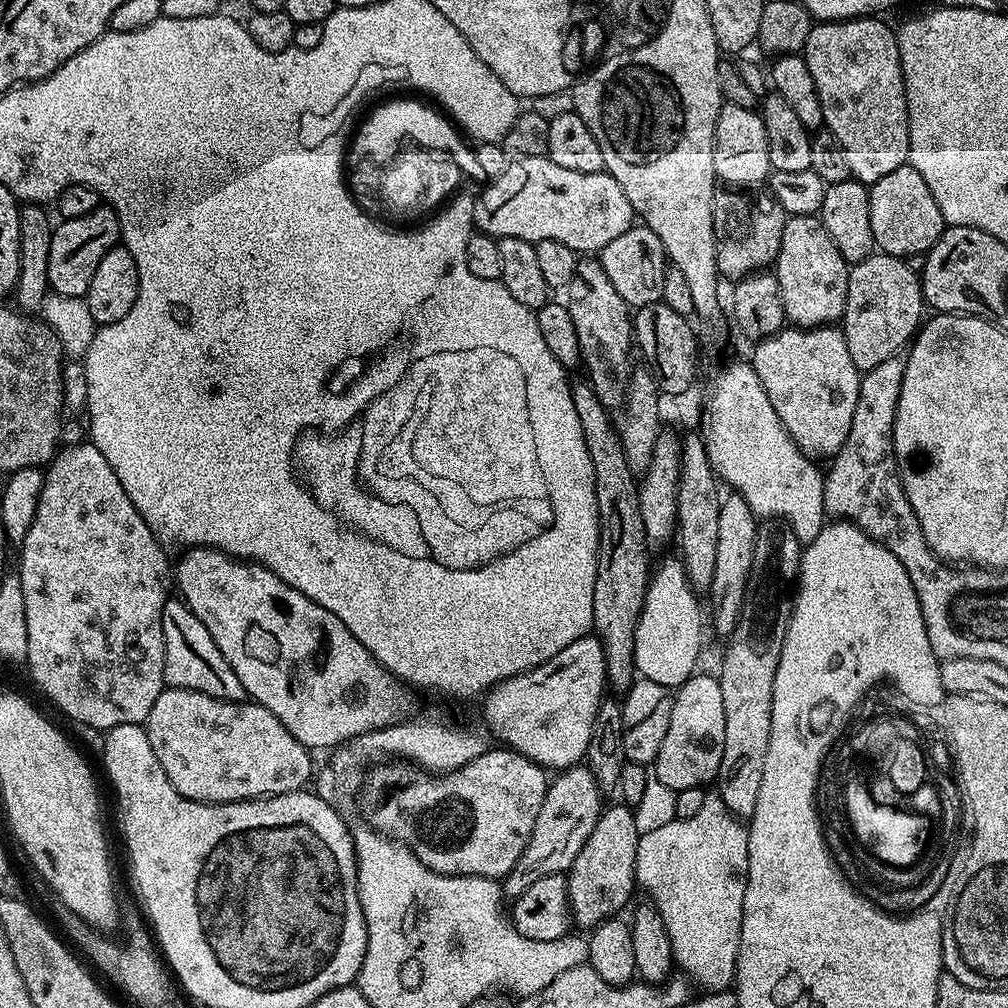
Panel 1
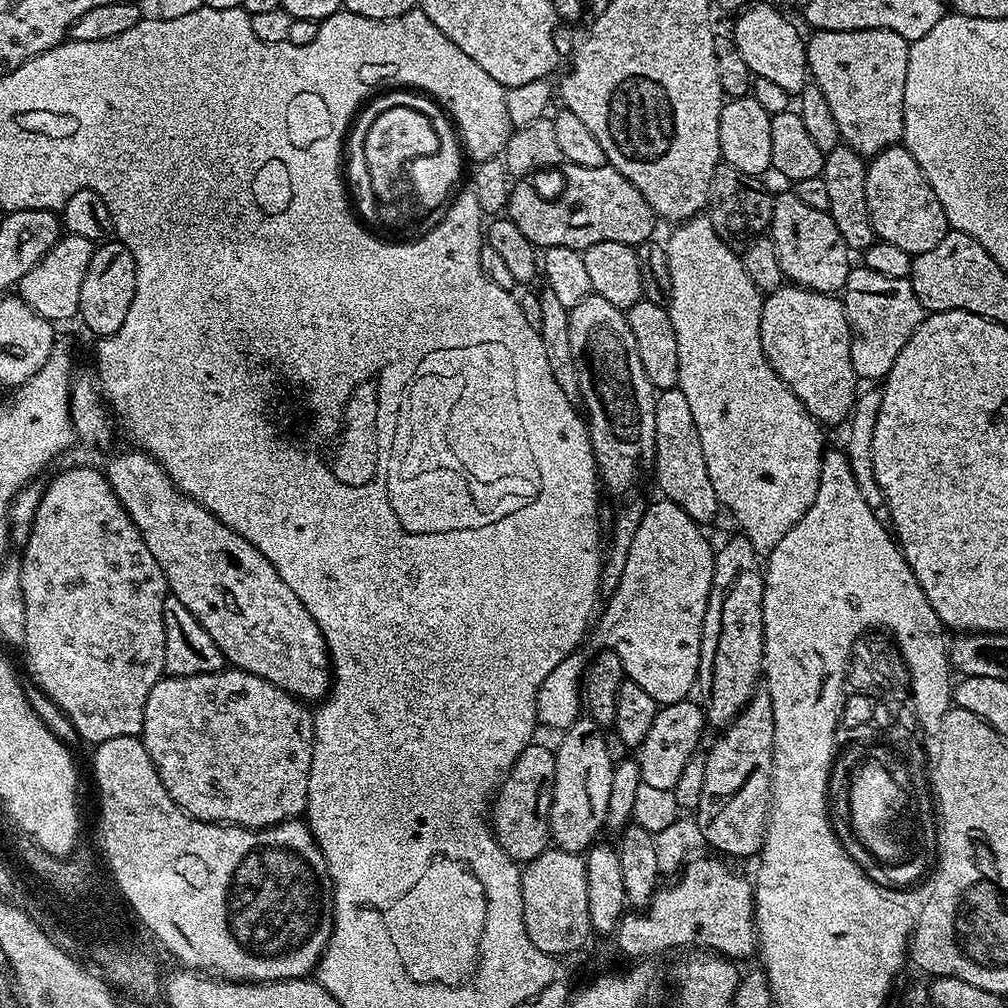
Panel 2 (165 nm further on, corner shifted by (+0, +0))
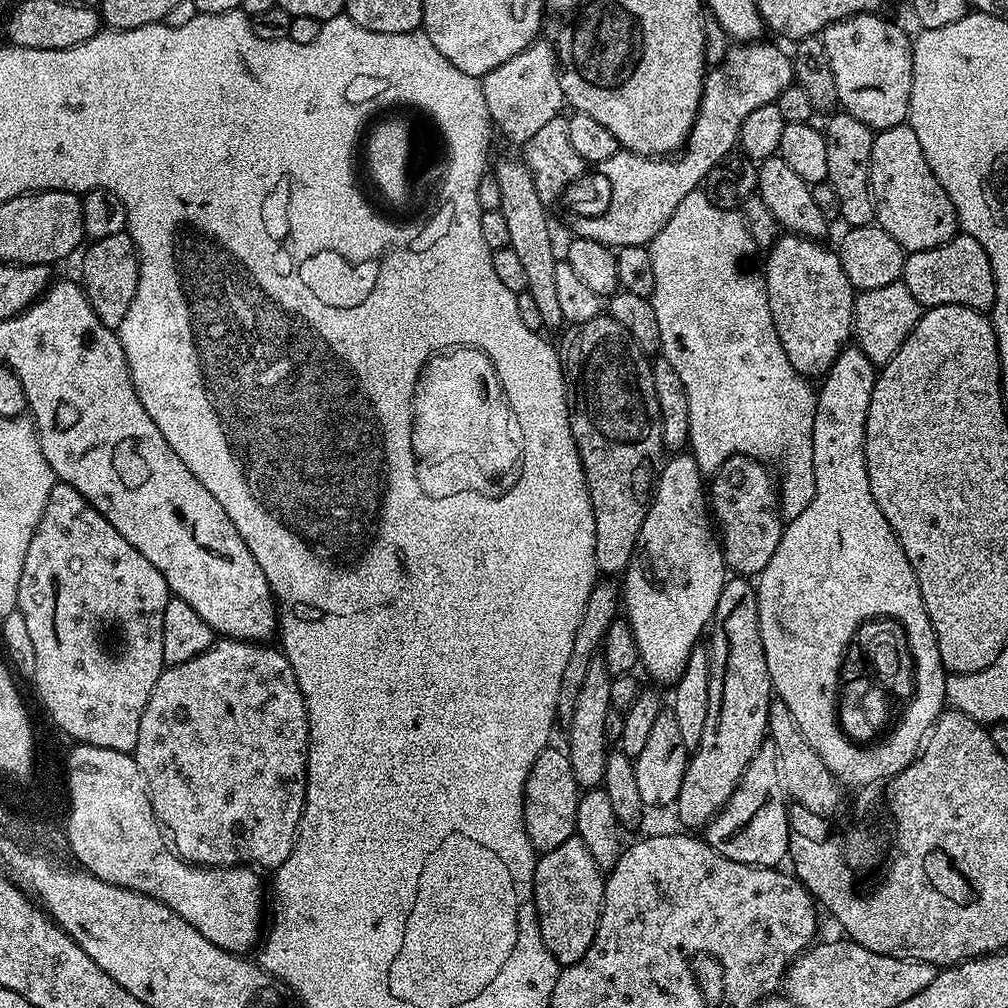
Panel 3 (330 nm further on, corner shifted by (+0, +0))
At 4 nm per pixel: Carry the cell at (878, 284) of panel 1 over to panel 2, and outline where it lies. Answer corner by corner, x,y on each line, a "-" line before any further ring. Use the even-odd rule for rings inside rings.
856,266
848,273
848,280
842,289
842,299
852,331
852,369
861,381
883,381
894,366
894,358
902,354
902,346
910,342
910,334
918,330
926,315
922,302
918,302
918,294
914,294
911,279
886,278
886,274
878,274
878,270

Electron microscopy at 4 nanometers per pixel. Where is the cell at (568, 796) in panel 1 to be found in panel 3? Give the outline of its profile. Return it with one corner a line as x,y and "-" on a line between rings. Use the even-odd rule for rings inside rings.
595,658
587,667
586,679
578,693
578,700
574,704
574,714
566,724
568,730
568,761
574,770
574,778
581,789
599,788
604,782
606,770
606,758
609,749
604,739
604,727
606,726
606,714
613,708
610,702
610,686
613,673
604,665
603,659

